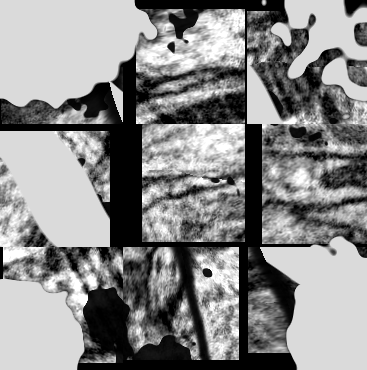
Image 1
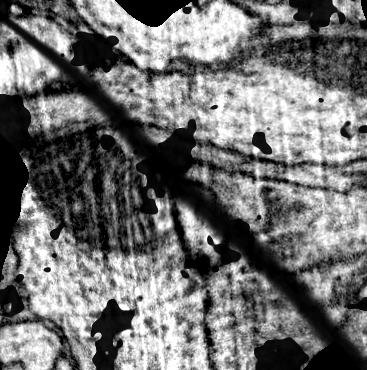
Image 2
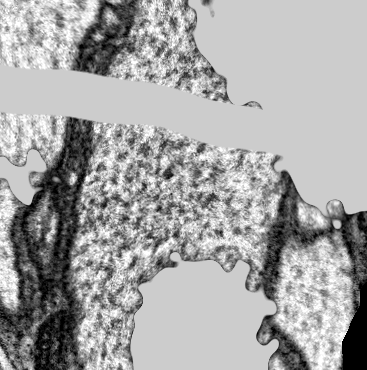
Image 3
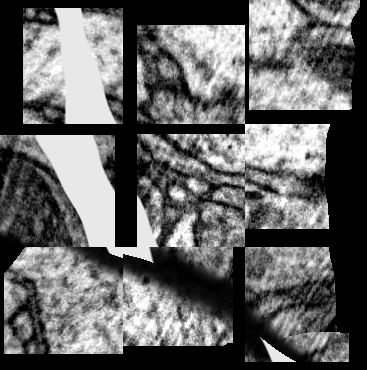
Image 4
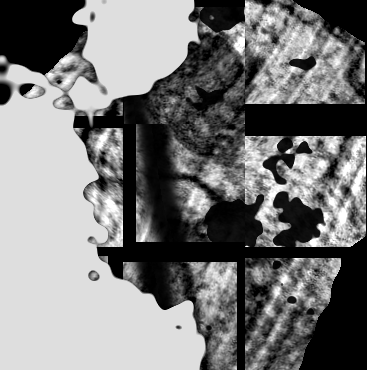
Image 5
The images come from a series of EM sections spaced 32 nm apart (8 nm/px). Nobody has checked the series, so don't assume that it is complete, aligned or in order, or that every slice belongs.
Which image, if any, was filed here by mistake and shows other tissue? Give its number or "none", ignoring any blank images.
3

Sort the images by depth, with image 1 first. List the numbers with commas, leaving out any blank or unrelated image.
1, 2, 4, 5

